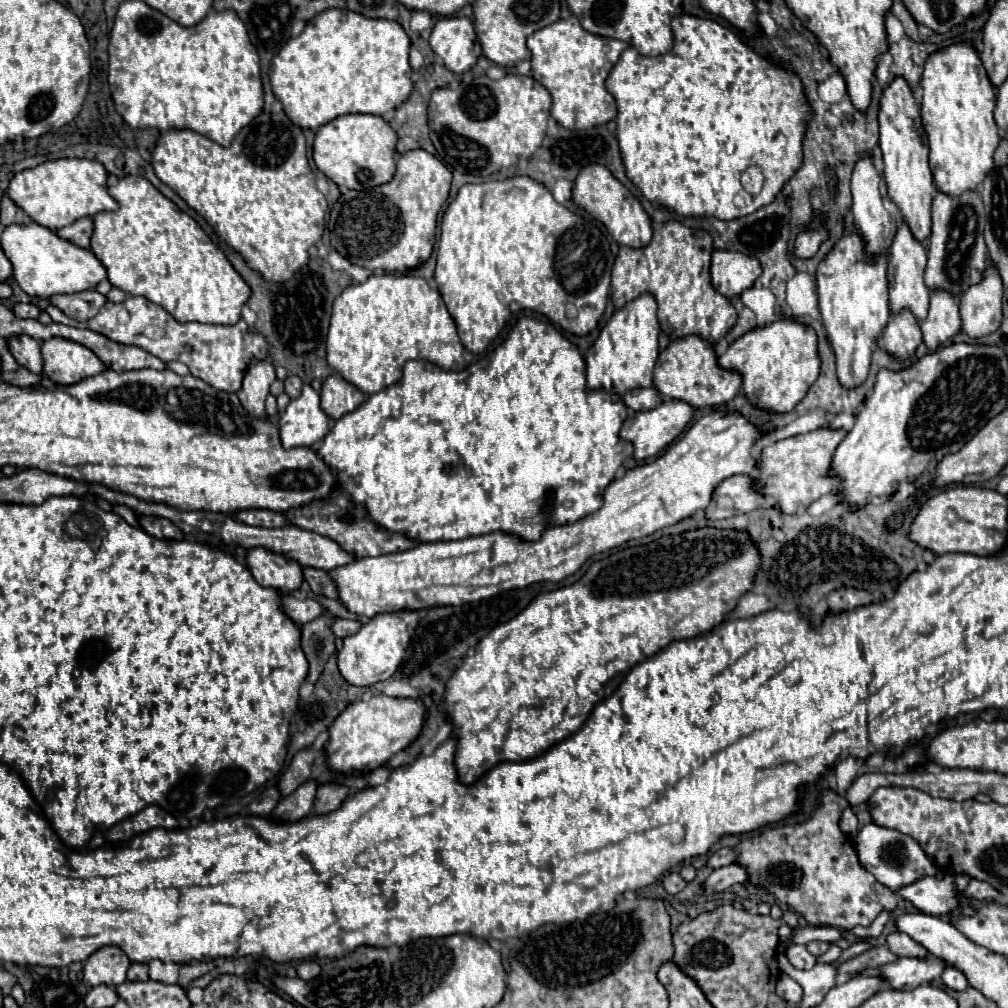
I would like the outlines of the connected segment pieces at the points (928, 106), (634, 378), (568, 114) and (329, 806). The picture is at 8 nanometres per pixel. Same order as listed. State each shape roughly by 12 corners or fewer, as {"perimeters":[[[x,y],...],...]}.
{"perimeters":[[[963,44],[931,54],[921,122],[937,190],[977,190],[1001,140]],[[657,302],[615,310],[585,354],[587,390],[653,386]],[[575,16],[527,38],[551,116],[587,130],[617,116],[605,78],[629,44]],[[337,784],[319,786],[313,814],[337,810],[349,790]]]}

